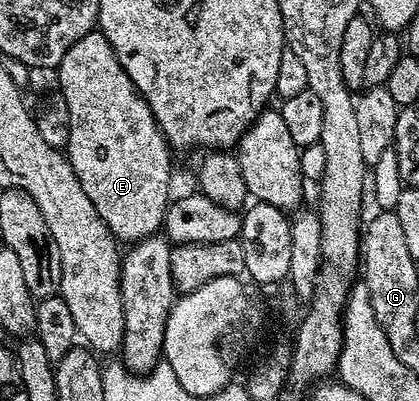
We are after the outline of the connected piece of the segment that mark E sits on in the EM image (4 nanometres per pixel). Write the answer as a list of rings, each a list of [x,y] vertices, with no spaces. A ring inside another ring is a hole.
[[[95,28],[85,34],[64,56],[56,68],[60,95],[67,102],[70,117],[70,138],[65,151],[68,160],[84,188],[88,200],[100,212],[104,224],[122,244],[133,244],[141,238],[153,238],[163,229],[166,208],[172,201],[170,194],[170,154],[172,147],[163,136],[152,108],[134,87],[134,82],[124,72],[120,60],[114,54],[112,44]]]

